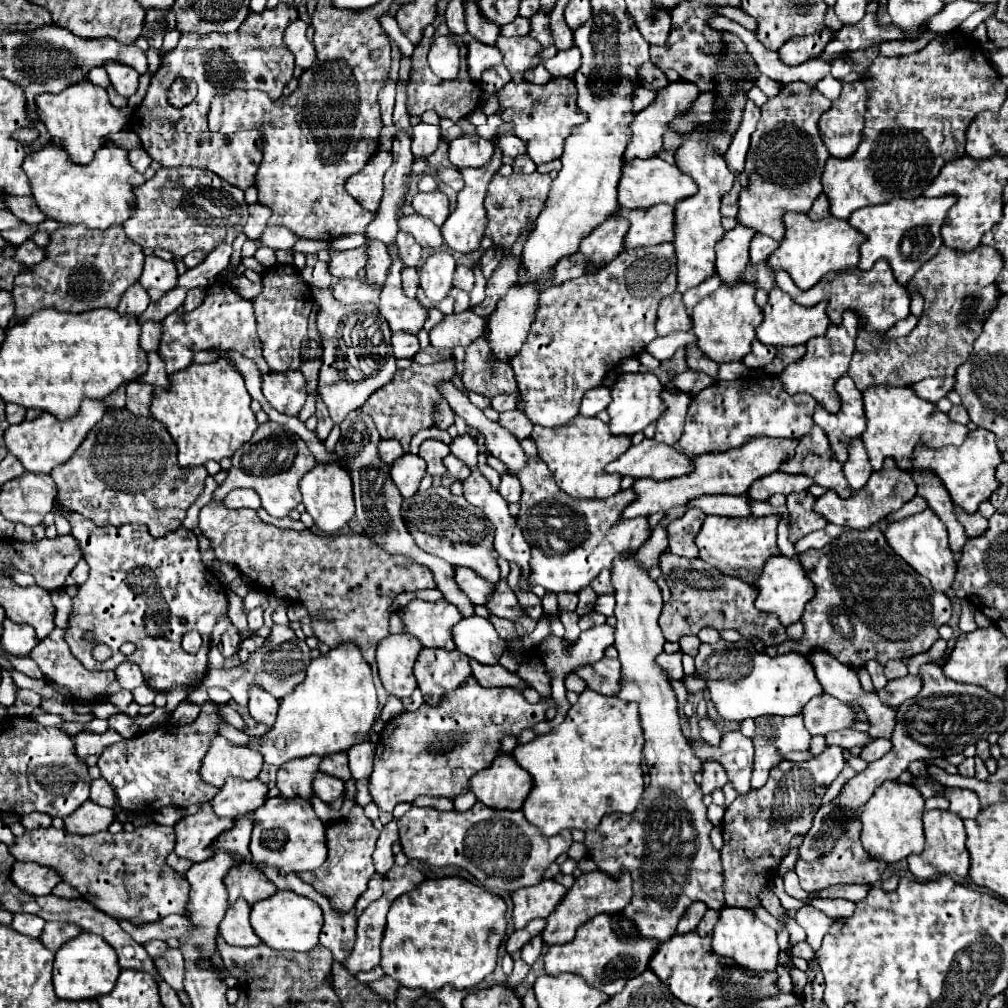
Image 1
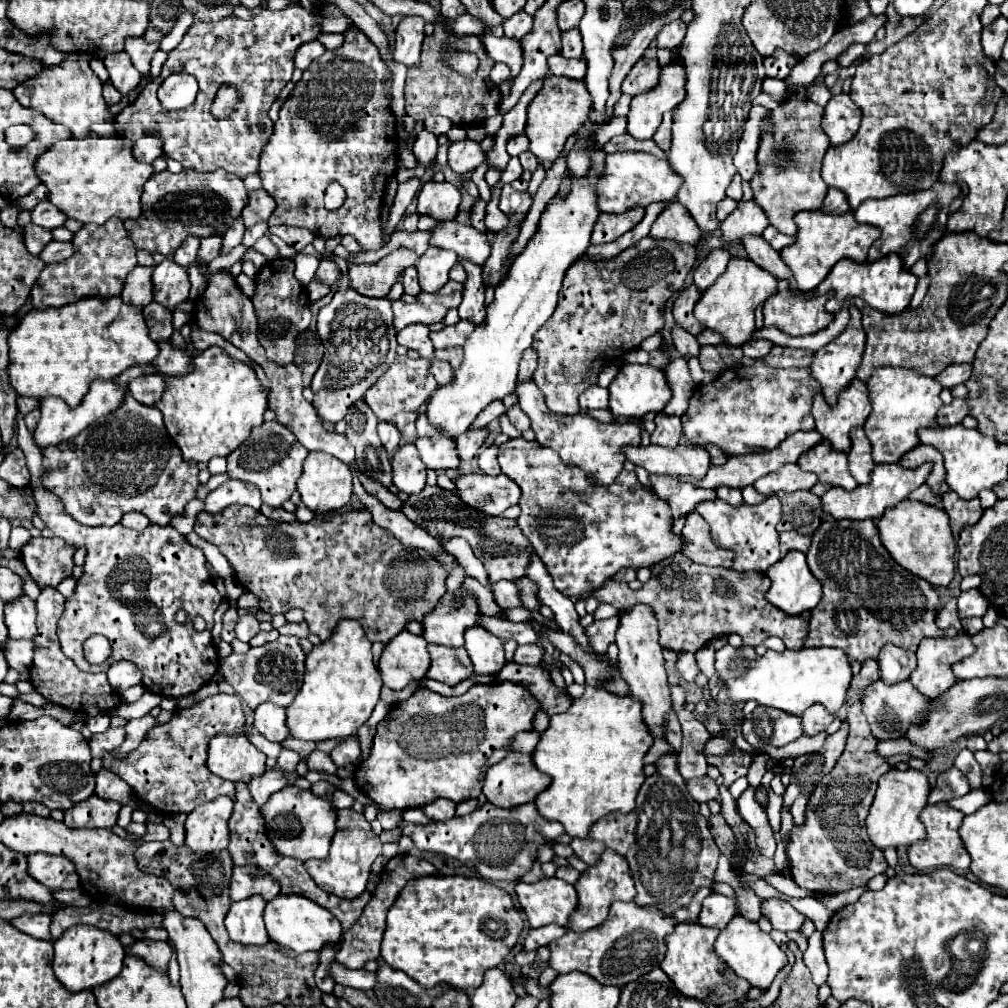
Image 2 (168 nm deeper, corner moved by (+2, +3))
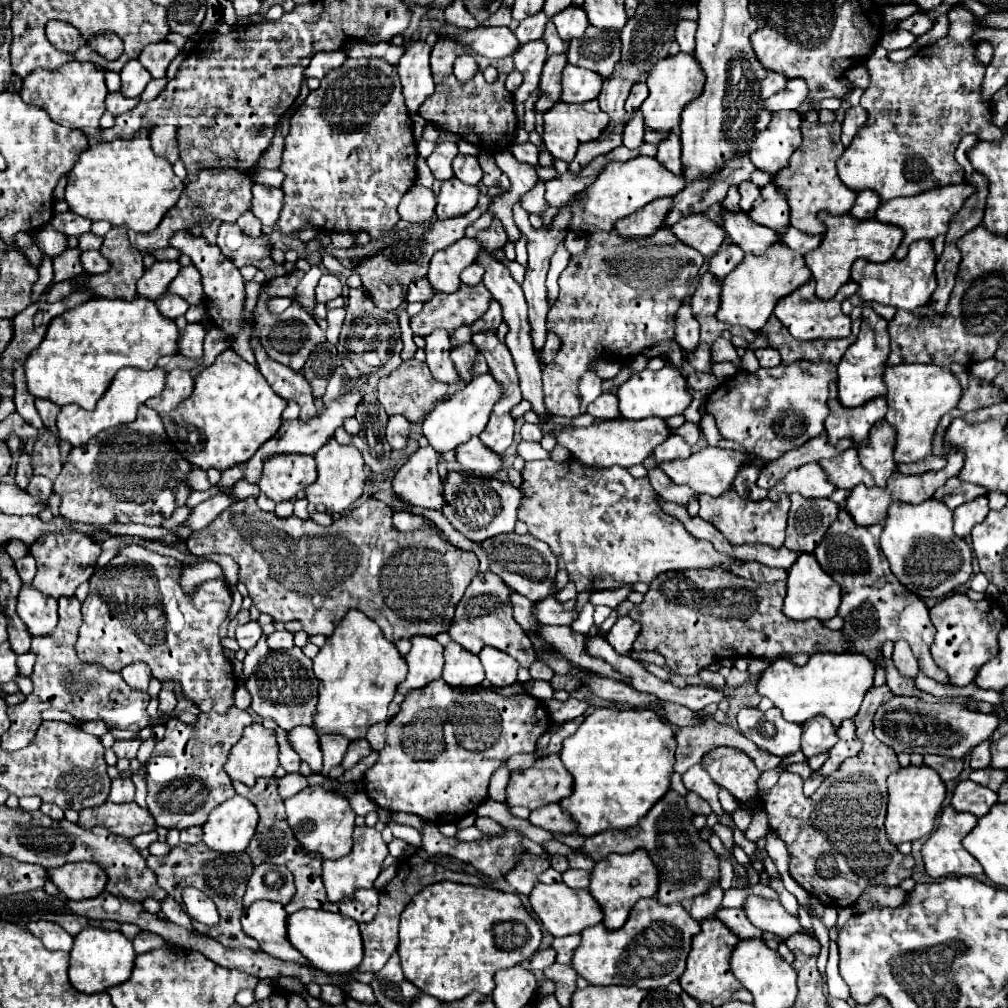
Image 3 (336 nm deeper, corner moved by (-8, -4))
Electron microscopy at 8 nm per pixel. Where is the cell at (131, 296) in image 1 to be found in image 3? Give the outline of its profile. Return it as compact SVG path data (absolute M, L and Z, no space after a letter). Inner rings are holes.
M155 261L153 267L145 269L143 277L137 281L137 293L151 301L157 301L167 291L179 269L179 261Z

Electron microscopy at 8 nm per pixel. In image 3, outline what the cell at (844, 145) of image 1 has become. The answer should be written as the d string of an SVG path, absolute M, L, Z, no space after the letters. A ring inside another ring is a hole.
M859 105L859 107L851 107L845 111L845 119L843 119L843 135L841 141L845 147L849 147L849 143L853 141L855 133L865 125L867 121L867 111Z

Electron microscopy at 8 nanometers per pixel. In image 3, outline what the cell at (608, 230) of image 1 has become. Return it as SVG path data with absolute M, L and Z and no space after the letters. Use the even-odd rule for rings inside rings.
M661 197L659 201L651 201L651 205L639 209L639 213L633 213L631 217L623 217L623 221L615 225L615 231L623 233L625 237L651 235L659 227L663 227L663 221L671 209L673 209L671 197Z

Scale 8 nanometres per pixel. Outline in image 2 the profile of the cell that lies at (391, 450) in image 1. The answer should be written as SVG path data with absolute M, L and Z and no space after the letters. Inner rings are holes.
M379 422L379 428L377 428L377 430L379 430L379 438L381 438L385 450L387 450L389 454L397 452L397 448L399 448L399 444L401 444L401 434L399 434L399 430L397 430L393 424L389 424L389 422Z

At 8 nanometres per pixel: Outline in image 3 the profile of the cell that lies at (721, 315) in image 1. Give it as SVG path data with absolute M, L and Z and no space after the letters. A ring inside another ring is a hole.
M781 241L771 245L763 255L745 253L743 261L723 279L723 293L721 293L721 307L719 307L719 321L749 327L751 331L759 331L767 319L771 317L779 299L787 297L801 285L805 285L811 277L811 271L805 265L801 253L789 249Z

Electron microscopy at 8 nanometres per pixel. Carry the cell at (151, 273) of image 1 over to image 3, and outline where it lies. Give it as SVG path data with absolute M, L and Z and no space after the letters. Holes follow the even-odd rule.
M195 265L181 267L179 275L171 281L169 291L183 297L191 305L201 305L205 301L203 285L201 285L201 273L197 271Z

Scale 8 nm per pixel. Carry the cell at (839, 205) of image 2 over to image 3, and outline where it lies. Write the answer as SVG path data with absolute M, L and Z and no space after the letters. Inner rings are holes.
M863 191L863 193L857 193L857 201L855 201L855 205L853 205L849 215L857 217L857 219L873 219L875 211L879 209L879 205L881 205L879 193Z

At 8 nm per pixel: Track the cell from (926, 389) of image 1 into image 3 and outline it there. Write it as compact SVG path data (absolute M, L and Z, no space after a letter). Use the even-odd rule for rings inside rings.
M987 359L981 363L975 363L971 367L971 373L975 373L975 377L979 379L995 379L999 373L999 361L997 359Z

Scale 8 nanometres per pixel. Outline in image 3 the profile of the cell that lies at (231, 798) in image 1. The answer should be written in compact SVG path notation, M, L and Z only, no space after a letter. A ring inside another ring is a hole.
M287 773L285 777L279 779L279 795L283 799L287 799L287 797L303 791L307 785L309 785L307 777L303 777L301 773Z

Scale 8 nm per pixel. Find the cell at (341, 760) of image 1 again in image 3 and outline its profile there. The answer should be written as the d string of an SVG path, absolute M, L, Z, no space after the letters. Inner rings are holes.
M367 739L351 741L351 743L349 743L349 749L347 749L347 753L345 753L343 761L341 761L341 765L343 765L345 769L351 769L355 763L359 763L359 761L361 761L363 757L367 757L371 751L373 751L373 749L371 749L371 745L369 745Z

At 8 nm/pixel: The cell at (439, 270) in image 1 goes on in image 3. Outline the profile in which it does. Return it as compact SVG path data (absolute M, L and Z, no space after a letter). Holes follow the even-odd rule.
M463 237L453 245L449 245L447 249L441 249L439 253L435 253L429 265L429 275L427 275L429 283L443 293L457 291L461 285L461 279L459 279L461 271L477 261L479 249L481 249L479 239Z

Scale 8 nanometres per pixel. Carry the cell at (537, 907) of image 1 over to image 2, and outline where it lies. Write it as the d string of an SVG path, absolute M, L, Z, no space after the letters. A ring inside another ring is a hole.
M543 878L535 884L517 882L515 892L531 928L547 924L565 926L577 906L575 888L561 878Z

